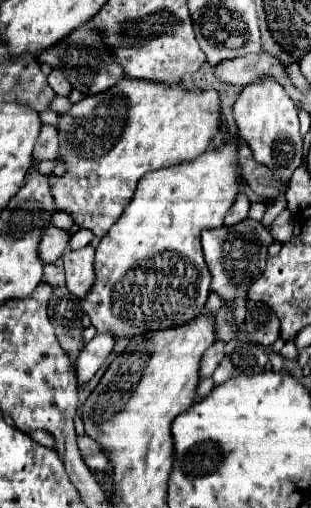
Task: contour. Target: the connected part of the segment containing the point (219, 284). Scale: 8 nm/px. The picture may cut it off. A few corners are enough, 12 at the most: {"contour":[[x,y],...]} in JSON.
{"contour":[[261,222],[201,232],[211,292],[247,314],[273,242]]}

